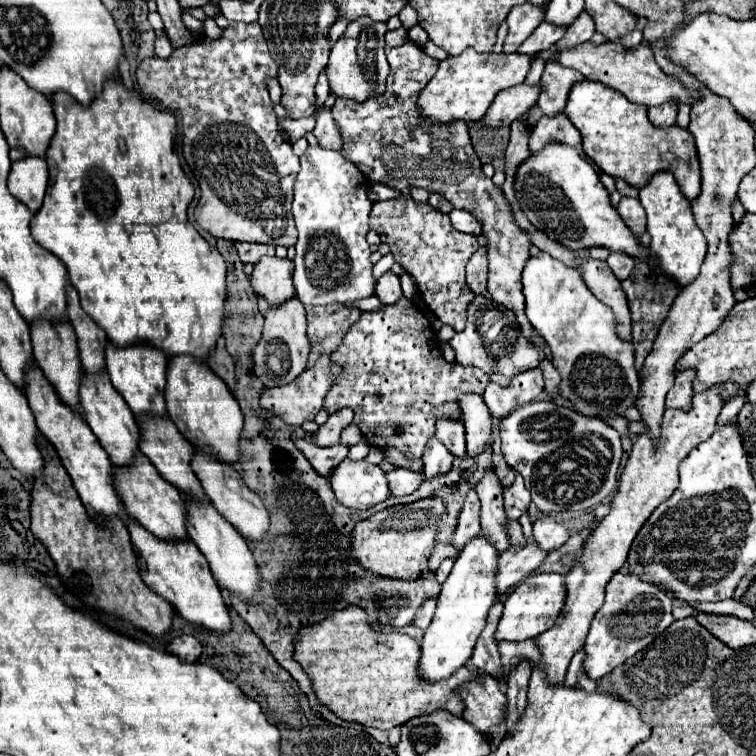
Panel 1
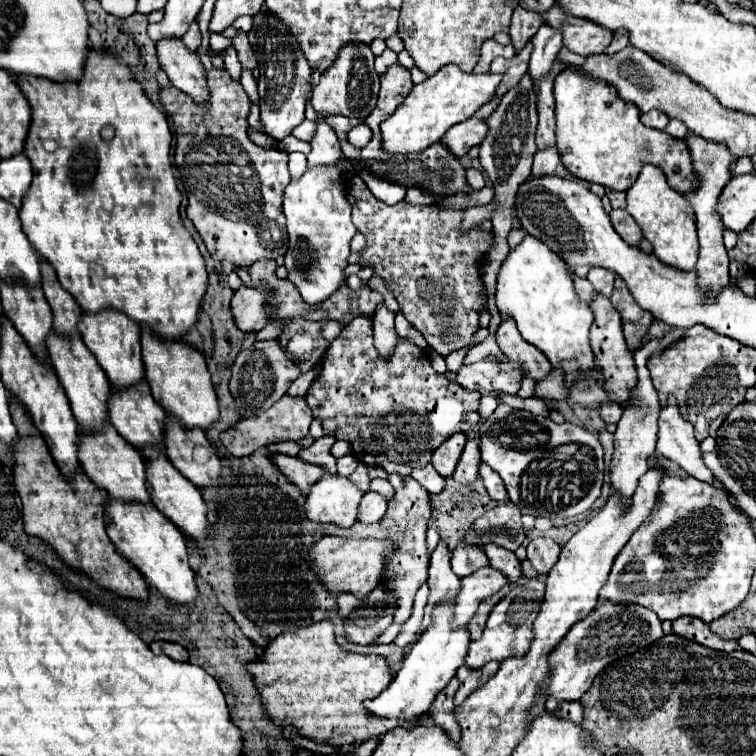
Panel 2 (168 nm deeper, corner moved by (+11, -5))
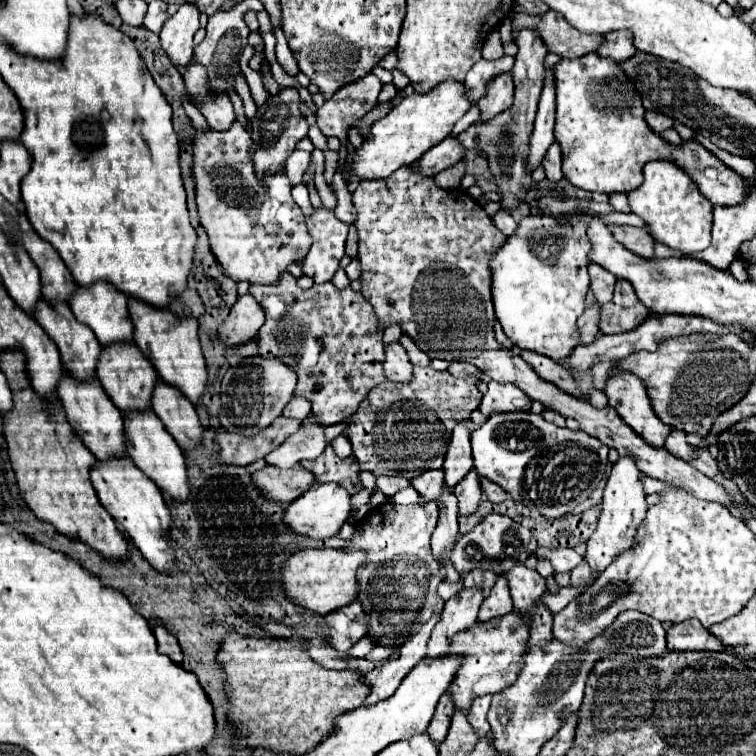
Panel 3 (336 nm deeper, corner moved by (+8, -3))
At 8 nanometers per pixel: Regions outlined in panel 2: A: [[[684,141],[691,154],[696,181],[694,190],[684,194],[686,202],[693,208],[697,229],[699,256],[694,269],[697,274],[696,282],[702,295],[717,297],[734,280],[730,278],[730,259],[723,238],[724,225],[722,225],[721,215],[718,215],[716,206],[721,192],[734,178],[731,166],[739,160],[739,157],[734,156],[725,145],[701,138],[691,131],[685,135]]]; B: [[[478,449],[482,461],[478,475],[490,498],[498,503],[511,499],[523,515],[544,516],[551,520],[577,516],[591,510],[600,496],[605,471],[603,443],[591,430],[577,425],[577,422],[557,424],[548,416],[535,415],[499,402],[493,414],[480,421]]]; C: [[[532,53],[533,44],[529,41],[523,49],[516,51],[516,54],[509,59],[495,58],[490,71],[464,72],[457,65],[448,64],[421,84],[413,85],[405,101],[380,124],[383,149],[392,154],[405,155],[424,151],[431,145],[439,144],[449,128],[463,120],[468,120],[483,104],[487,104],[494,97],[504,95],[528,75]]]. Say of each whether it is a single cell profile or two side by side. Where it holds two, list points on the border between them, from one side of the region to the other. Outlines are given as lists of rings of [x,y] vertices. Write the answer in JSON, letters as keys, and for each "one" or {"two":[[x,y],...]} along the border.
{"A":"one","B":{"two":[[482,463],[487,464],[501,478],[508,498]]},"C":{"two":[[489,71],[501,74],[500,81],[495,90],[496,96]]}}

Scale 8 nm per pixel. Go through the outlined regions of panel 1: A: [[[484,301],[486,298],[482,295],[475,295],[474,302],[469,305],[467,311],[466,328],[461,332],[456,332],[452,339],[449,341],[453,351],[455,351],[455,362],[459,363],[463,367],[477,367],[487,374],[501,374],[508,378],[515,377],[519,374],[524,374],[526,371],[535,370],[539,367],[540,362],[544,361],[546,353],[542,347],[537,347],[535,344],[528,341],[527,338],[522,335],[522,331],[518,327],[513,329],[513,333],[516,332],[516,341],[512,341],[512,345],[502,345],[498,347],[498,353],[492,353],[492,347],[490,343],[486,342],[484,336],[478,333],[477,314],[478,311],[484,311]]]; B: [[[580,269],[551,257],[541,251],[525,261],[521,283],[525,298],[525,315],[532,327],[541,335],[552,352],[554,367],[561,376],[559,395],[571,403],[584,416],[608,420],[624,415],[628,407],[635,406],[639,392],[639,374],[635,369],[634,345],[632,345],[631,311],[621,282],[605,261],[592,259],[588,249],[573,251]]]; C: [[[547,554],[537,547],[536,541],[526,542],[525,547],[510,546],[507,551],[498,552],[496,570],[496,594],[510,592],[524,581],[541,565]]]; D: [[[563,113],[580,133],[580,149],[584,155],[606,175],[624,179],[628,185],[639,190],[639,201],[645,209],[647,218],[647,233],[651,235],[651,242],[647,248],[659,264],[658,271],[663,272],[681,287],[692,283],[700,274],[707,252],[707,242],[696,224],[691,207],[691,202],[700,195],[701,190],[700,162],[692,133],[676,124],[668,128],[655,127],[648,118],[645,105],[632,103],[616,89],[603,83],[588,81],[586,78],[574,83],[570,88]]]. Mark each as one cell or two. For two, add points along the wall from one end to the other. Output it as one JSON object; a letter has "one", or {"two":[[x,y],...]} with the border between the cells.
{"A":"one","B":{"two":[[580,269],[581,279],[585,286],[612,311],[617,334],[630,342]]},"C":"one","D":{"two":[[638,189],[658,170],[667,170],[675,178],[679,189],[691,201]]}}

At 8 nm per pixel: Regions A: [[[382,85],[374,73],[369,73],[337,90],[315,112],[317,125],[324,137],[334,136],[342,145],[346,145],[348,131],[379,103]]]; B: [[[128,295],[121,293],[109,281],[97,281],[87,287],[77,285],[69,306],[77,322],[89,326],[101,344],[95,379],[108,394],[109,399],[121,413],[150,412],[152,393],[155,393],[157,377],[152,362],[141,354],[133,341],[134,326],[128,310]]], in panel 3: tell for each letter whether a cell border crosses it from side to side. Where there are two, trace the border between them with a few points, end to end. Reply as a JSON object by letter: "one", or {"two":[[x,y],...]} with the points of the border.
{"A":"one","B":{"two":[[132,341],[113,343],[108,347],[102,348]]}}

